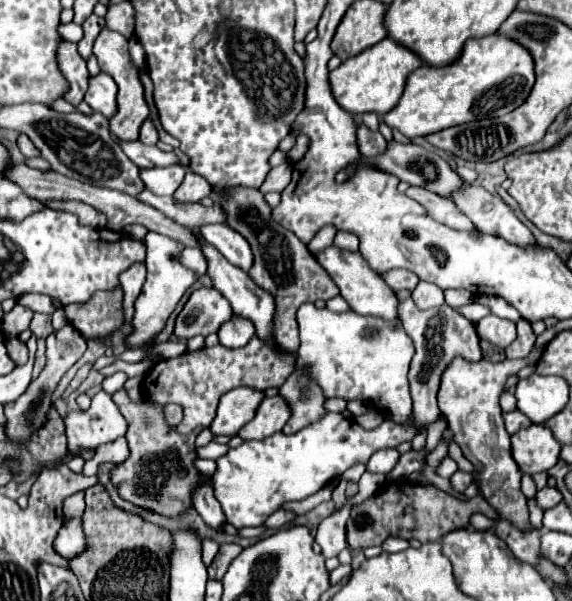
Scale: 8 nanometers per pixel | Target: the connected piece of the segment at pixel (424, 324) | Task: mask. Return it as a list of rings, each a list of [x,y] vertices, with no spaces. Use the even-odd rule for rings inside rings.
[[[406,298],[398,304],[398,318],[416,348],[416,354],[414,354],[412,366],[410,366],[410,374],[408,374],[410,392],[412,392],[412,400],[414,400],[414,418],[422,424],[430,424],[436,422],[442,414],[436,404],[442,374],[446,372],[448,364],[454,358],[464,358],[468,362],[482,360],[480,340],[478,340],[474,326],[448,304],[430,308],[430,310],[418,310],[416,304],[412,302],[412,298]]]

